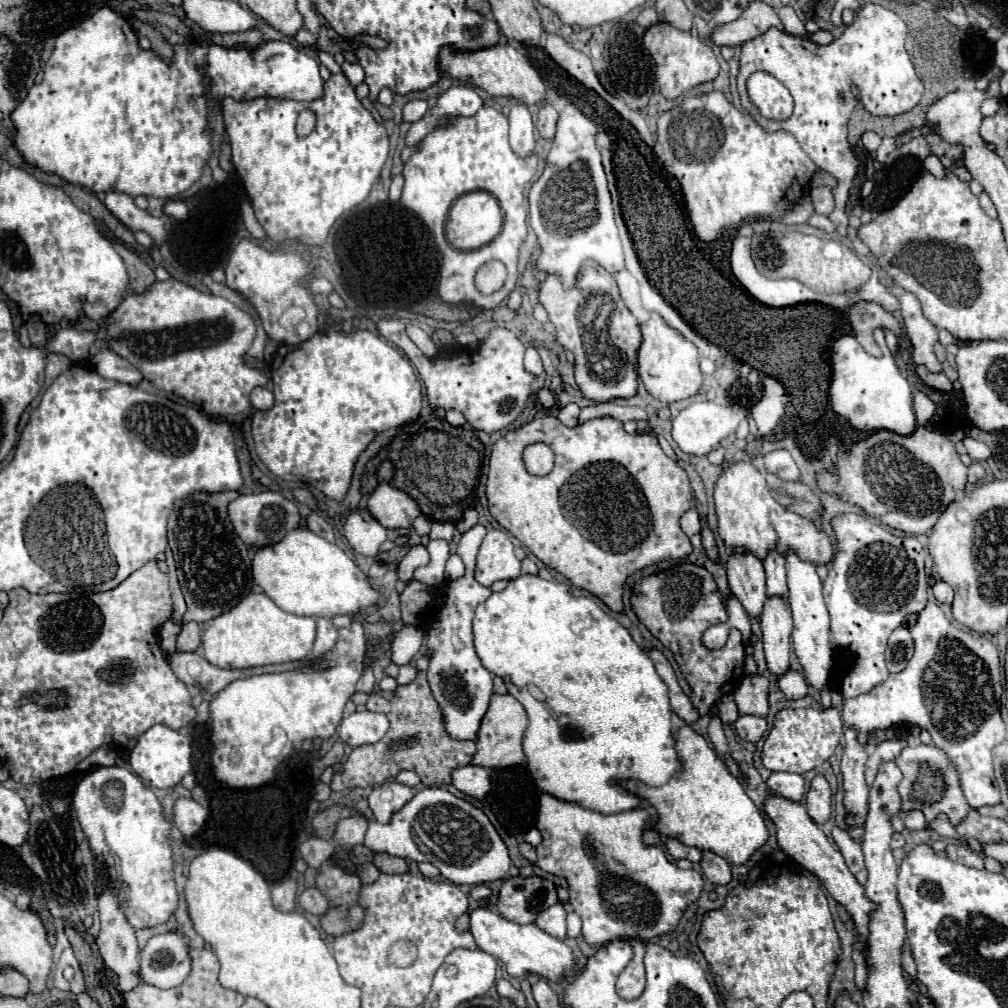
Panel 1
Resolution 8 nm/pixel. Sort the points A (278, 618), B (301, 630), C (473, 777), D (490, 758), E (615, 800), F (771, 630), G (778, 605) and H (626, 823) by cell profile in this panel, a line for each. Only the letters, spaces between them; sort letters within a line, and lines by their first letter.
A B
C
D
E
F G
H

